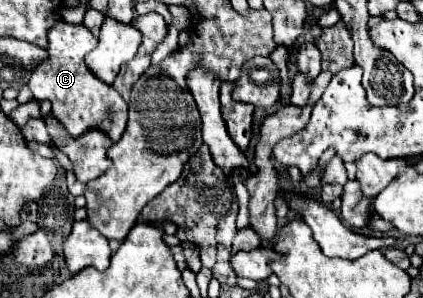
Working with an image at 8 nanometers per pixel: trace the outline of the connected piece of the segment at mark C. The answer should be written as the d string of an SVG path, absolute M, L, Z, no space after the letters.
M53 25L53 29L49 29L49 61L33 69L29 89L35 99L51 101L53 117L69 131L71 137L81 137L91 129L99 129L111 141L119 141L127 125L127 103L113 87L97 81L83 63L83 57L95 47L97 39L85 29L85 25Z

